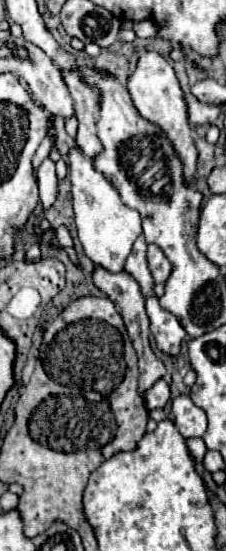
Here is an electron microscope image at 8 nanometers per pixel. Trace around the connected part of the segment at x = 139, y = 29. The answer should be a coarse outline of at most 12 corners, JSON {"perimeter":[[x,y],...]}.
{"perimeter":[[154,21],[134,23],[134,33],[140,39],[156,37]]}

